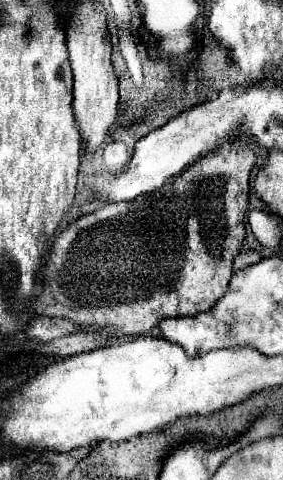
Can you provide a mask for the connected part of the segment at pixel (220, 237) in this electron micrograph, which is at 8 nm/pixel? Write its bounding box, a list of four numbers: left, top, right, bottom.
[33,141,255,337]

